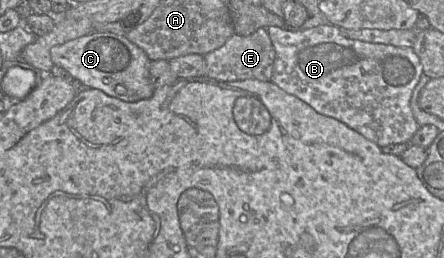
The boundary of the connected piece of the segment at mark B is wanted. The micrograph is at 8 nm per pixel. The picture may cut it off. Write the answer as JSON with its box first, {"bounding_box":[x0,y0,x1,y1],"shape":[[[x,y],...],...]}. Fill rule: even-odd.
{"bounding_box":[267,24,423,148],"shape":[[[321,24],[303,31],[270,26],[267,31],[275,49],[273,83],[306,102],[318,113],[345,123],[380,148],[389,144],[409,144],[420,128],[412,113],[410,99],[423,73],[421,61],[412,47],[353,40],[332,24]]]}

